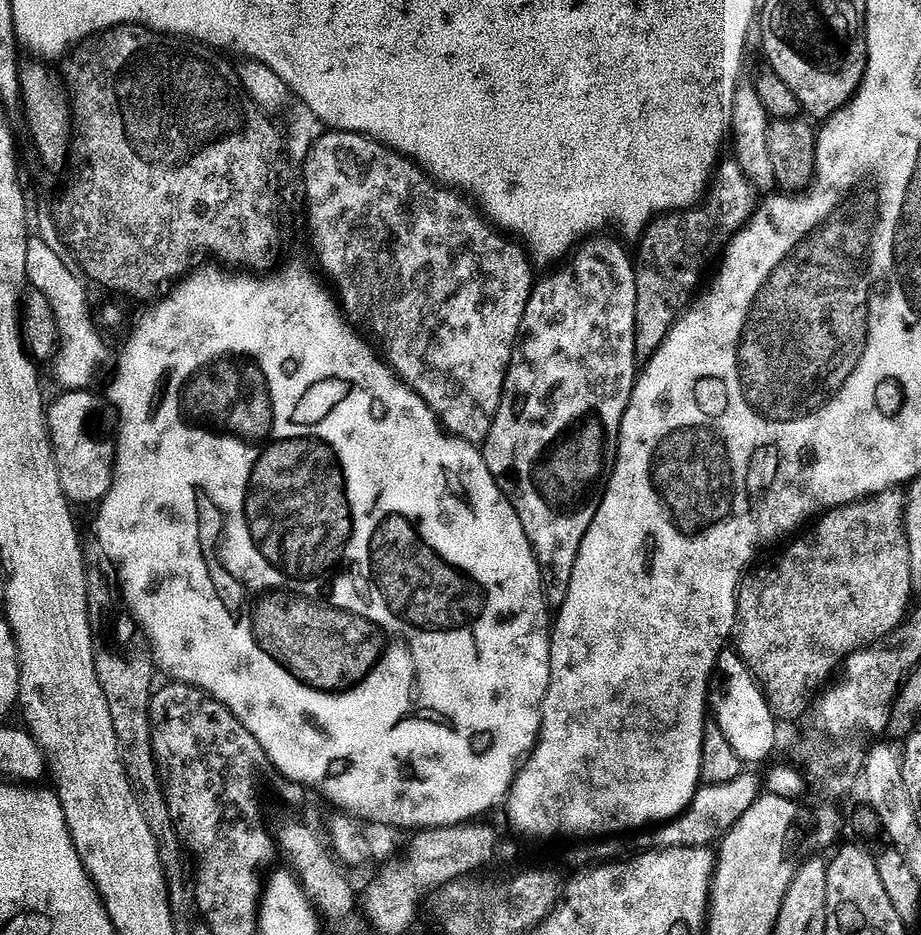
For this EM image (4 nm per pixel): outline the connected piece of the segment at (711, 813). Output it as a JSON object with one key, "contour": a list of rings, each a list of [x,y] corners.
{"contour":[[[744,770],[740,776],[724,785],[703,785],[696,789],[696,796],[690,806],[676,817],[667,821],[653,832],[652,837],[644,840],[645,849],[652,848],[701,848],[715,845],[721,841],[725,833],[731,830],[736,822],[742,818],[746,810],[762,795],[762,780],[756,777],[752,770]]]}

